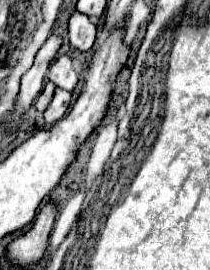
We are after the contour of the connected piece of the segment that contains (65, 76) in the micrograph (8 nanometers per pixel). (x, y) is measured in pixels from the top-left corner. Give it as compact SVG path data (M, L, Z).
M61 55L59 59L55 59L55 63L49 67L49 81L53 81L57 87L67 89L67 91L75 89L77 81L79 81L79 75L73 69L73 63L71 63L69 55Z

